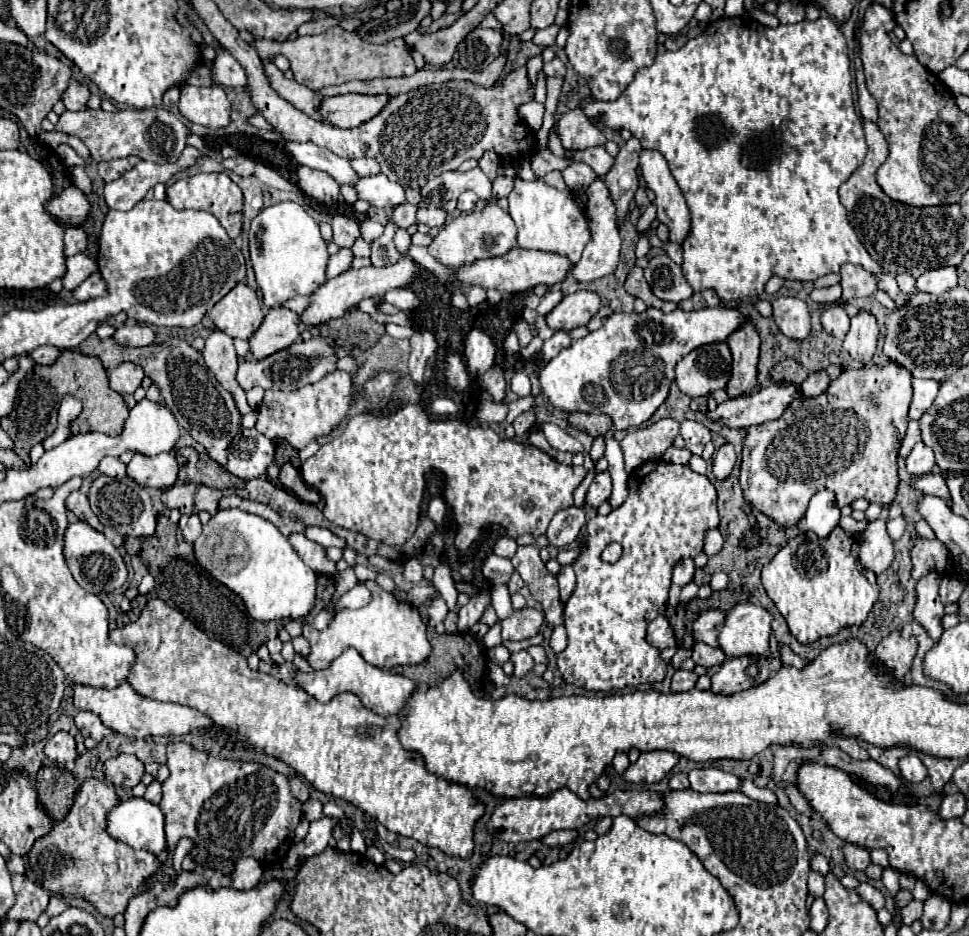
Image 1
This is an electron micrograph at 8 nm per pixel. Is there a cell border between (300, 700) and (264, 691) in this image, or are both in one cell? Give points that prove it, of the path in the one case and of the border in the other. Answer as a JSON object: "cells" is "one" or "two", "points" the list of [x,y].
{"cells":"one","points":[[282,698]]}

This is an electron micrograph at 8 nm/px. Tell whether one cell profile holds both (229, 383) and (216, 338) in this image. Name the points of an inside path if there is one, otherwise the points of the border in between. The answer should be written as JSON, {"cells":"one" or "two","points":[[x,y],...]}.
{"cells":"one","points":[[223,358]]}

